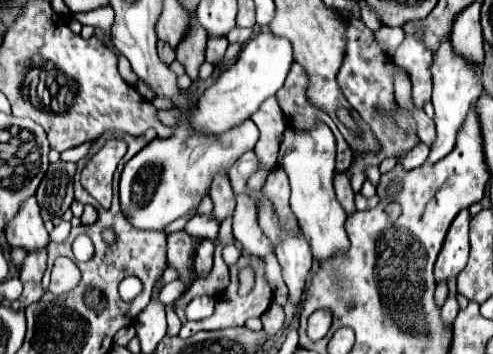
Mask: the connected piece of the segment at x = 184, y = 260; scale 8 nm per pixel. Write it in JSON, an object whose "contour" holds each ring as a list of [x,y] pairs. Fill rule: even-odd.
{"contour":[[[177,231],[167,237],[167,265],[173,267],[179,273],[179,279],[187,285],[193,283],[193,275],[195,275],[195,267],[193,267],[195,241],[203,241],[203,239],[187,235],[185,231]]]}

